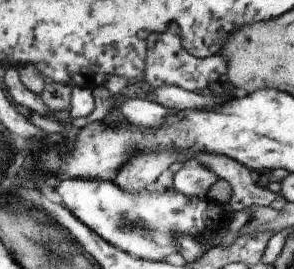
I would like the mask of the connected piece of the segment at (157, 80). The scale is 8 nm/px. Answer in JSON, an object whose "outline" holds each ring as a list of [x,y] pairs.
{"outline":[[[171,24],[167,31],[149,35],[145,44],[146,57],[144,58],[145,68],[140,84],[133,88],[134,94],[140,94],[141,90],[159,87],[179,87],[185,91],[195,92],[205,89],[212,83],[224,80],[227,72],[227,61],[225,55],[214,54],[207,58],[195,58],[183,47],[180,37],[180,29],[177,25]]]}

